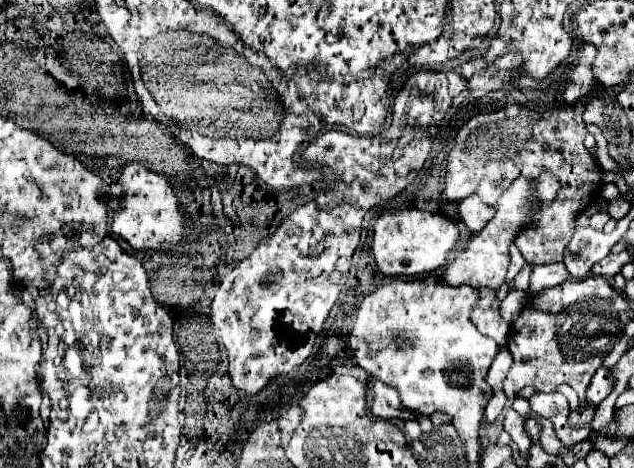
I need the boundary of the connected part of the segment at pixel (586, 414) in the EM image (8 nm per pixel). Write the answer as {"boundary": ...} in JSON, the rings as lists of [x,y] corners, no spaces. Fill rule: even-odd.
{"boundary":[[[590,404],[586,406],[584,409],[579,411],[571,411],[569,414],[568,421],[575,428],[579,428],[579,426],[585,426],[585,424],[591,424],[597,407]]]}

